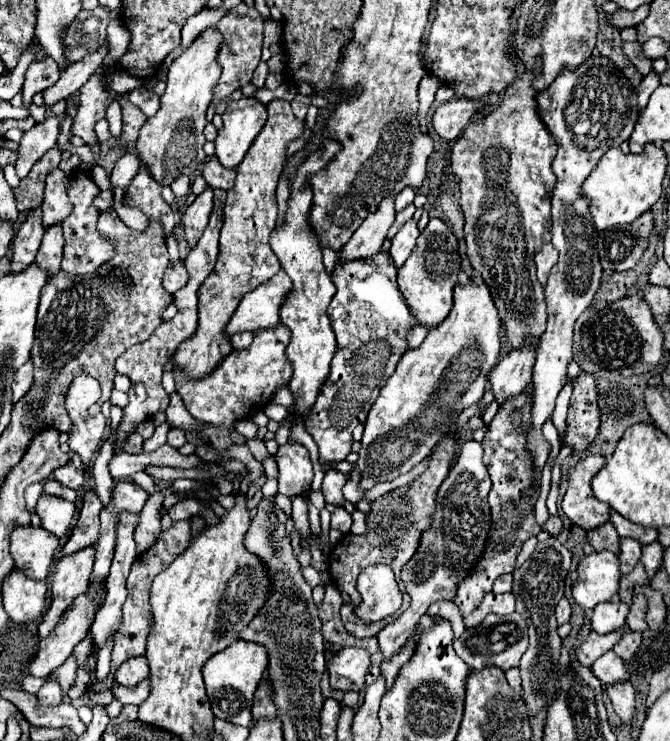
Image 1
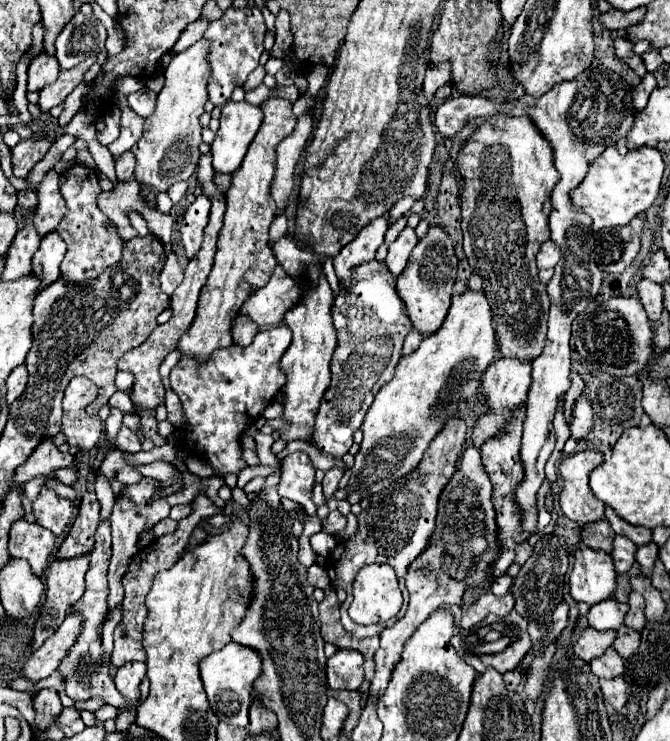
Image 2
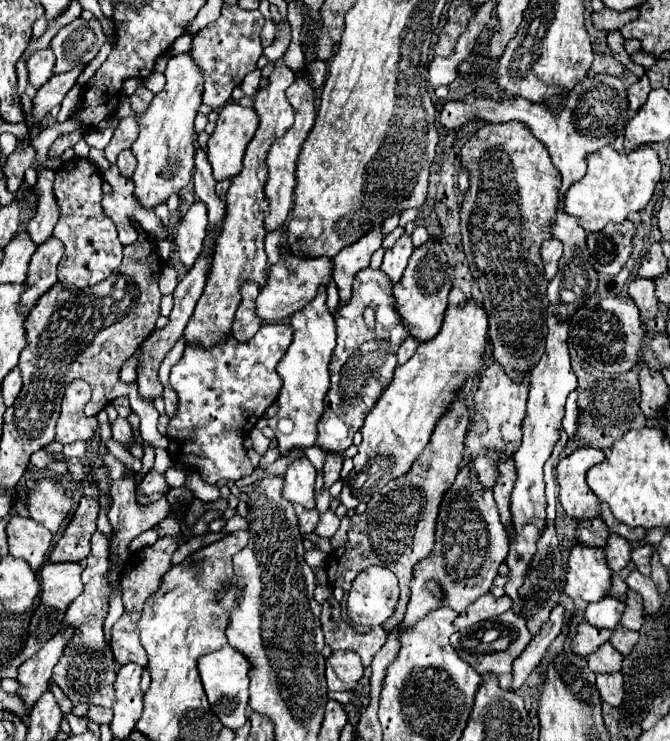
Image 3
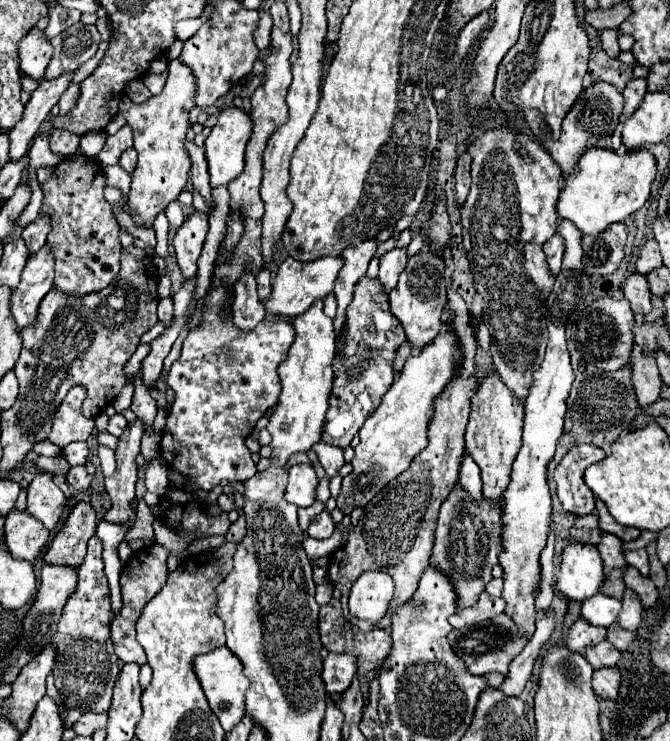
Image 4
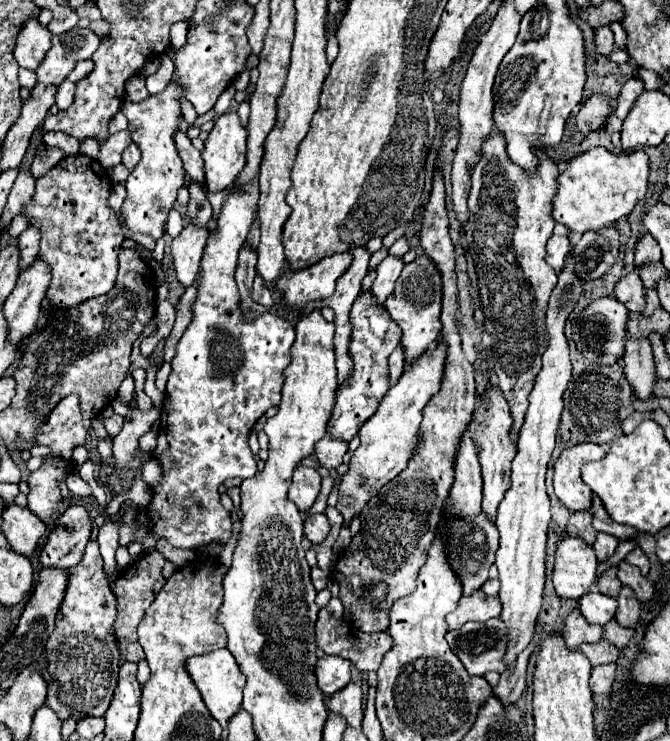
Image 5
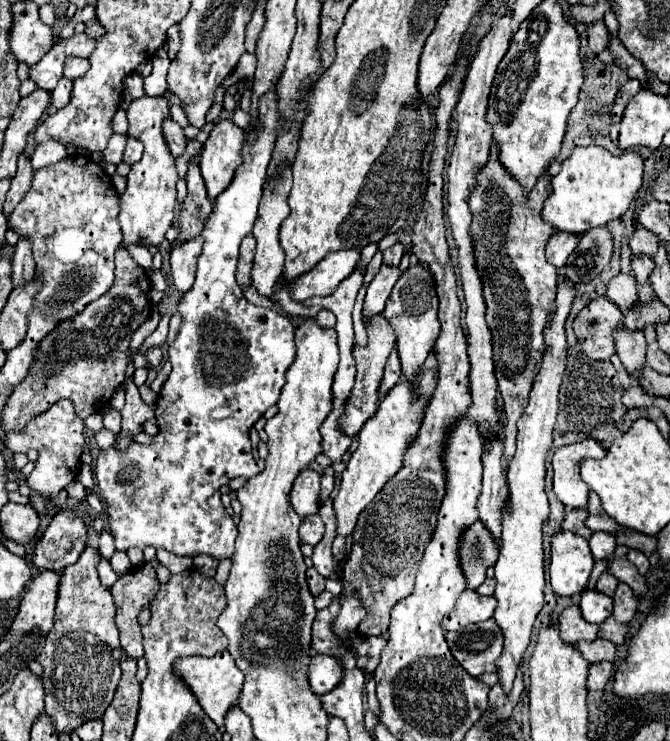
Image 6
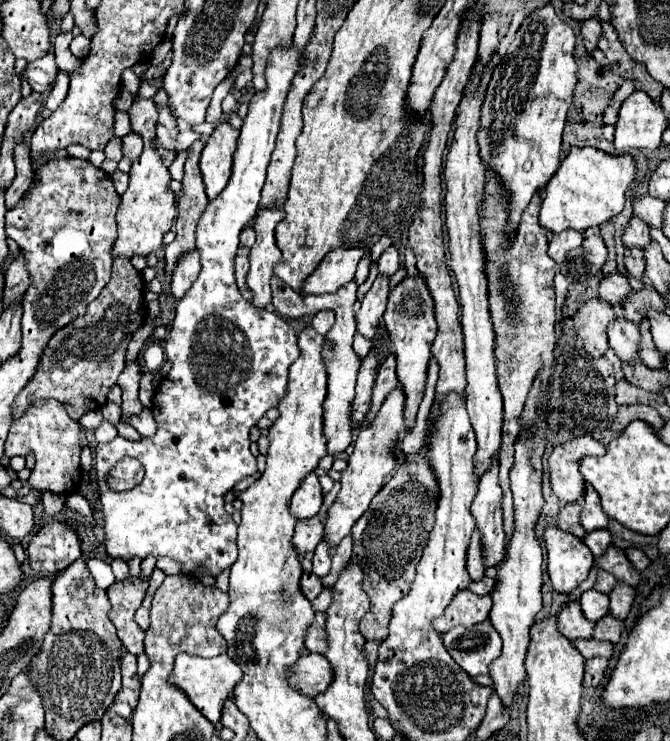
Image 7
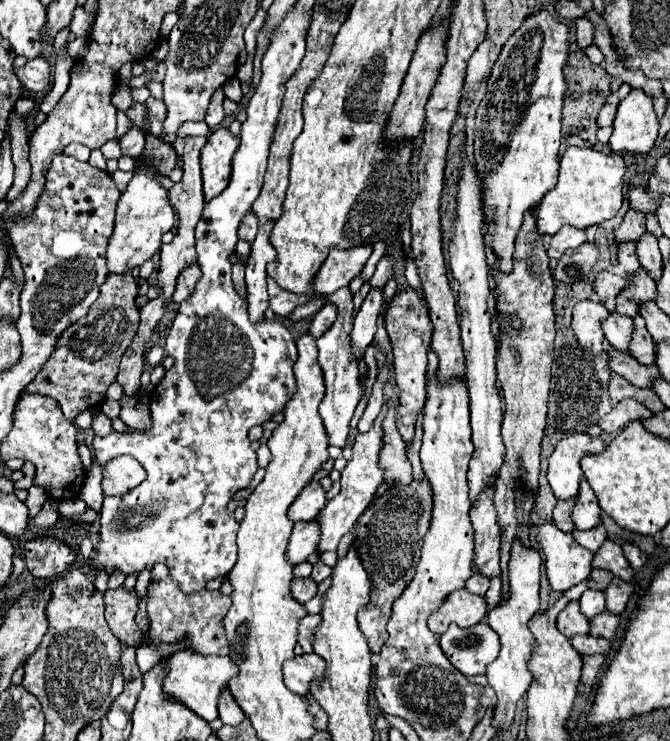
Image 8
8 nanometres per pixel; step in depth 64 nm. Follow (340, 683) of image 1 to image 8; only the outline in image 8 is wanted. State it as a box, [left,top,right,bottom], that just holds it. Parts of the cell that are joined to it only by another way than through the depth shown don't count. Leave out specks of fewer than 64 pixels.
[284,654,324,694]

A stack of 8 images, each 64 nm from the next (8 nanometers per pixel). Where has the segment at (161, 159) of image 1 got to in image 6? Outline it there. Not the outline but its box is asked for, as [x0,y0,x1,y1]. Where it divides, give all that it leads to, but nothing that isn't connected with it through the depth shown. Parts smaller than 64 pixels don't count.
[118,96,178,246]

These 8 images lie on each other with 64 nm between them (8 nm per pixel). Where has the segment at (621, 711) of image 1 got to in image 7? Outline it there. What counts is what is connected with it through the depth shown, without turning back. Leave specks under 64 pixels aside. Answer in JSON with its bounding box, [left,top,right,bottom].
[584,658,608,686]

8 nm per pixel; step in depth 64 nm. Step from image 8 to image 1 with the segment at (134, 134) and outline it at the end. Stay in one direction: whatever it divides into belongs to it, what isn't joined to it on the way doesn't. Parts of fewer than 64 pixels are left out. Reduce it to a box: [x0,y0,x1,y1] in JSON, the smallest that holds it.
[110,150,140,188]

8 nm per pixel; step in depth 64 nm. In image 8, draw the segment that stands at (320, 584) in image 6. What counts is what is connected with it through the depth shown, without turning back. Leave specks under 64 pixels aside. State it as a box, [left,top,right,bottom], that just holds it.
[290,578,316,604]

